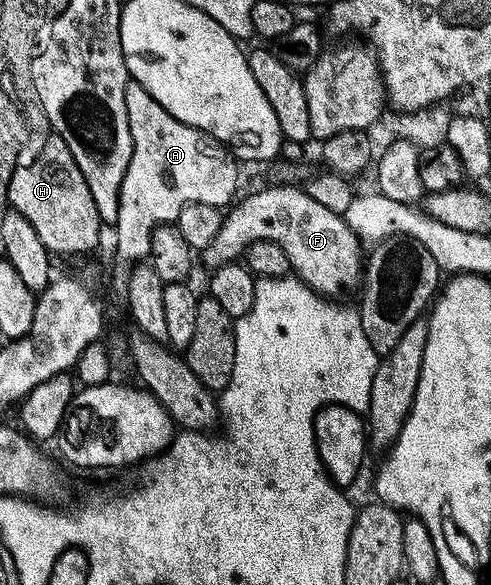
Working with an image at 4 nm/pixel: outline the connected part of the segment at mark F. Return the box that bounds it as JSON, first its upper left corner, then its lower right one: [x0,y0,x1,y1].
[200,184,364,296]

